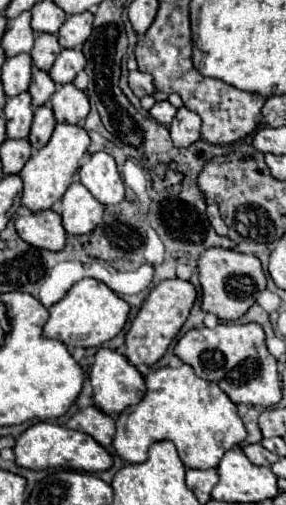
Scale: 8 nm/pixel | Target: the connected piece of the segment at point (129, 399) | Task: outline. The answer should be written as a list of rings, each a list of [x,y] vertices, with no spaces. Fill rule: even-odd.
[[[99,349],[97,351],[89,379],[91,379],[91,385],[93,385],[95,405],[103,413],[113,415],[113,417],[117,417],[123,409],[137,405],[145,397],[145,391],[147,391],[145,377],[127,361],[125,355],[121,355],[119,351],[111,351],[111,349]]]

